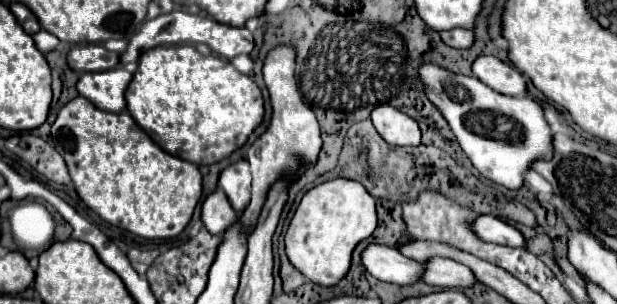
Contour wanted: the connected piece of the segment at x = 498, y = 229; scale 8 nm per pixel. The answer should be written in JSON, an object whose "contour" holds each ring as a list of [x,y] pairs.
{"contour":[[[490,214],[478,216],[472,222],[472,230],[484,242],[494,242],[494,244],[512,246],[512,248],[526,246],[526,240],[524,240],[524,236],[518,228],[514,228],[512,224],[506,224],[502,218],[496,218],[496,216],[490,216]]]}

